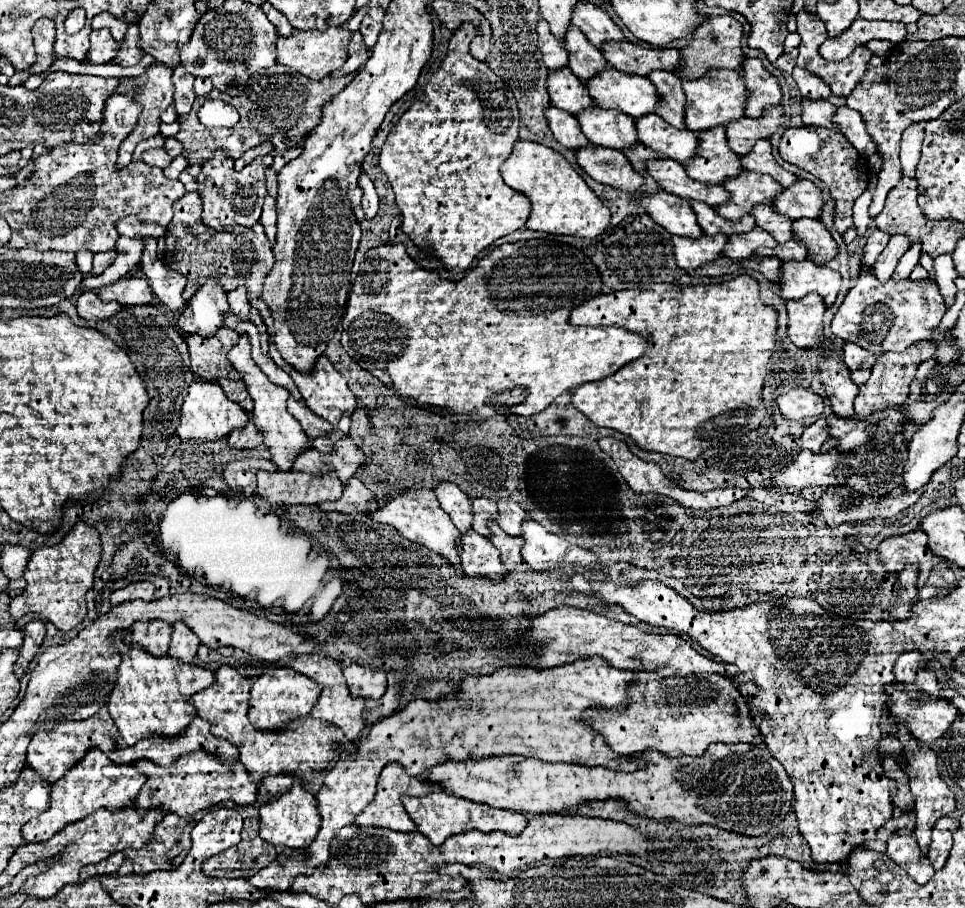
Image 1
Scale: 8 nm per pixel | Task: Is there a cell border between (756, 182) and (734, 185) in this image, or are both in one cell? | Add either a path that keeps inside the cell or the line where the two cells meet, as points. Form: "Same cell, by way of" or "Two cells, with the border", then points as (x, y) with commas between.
Same cell, by way of (745, 185)

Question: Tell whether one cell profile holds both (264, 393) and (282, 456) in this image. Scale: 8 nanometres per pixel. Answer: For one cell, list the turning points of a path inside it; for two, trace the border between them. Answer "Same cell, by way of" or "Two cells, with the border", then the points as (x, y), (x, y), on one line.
Same cell, by way of (278, 439)

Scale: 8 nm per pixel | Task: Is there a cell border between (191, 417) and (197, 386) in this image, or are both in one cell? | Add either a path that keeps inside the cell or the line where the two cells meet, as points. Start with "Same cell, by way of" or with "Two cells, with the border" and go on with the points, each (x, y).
Same cell, by way of (197, 403)

